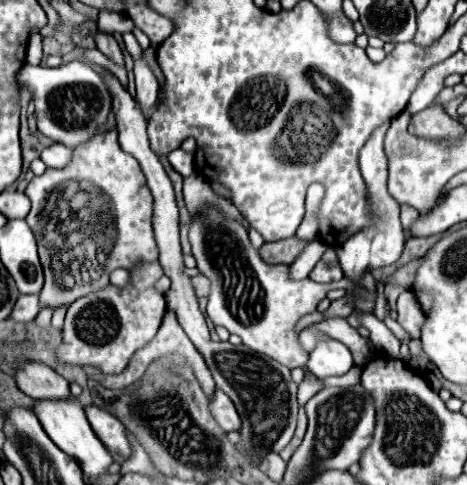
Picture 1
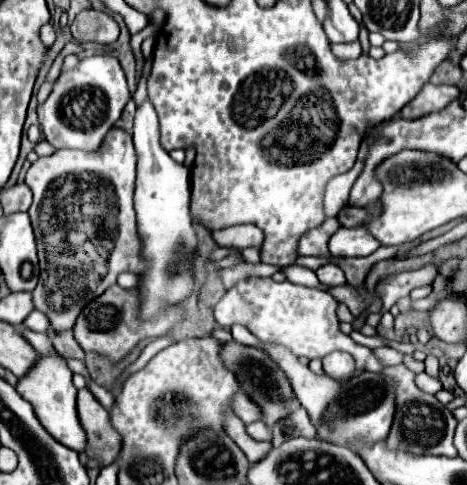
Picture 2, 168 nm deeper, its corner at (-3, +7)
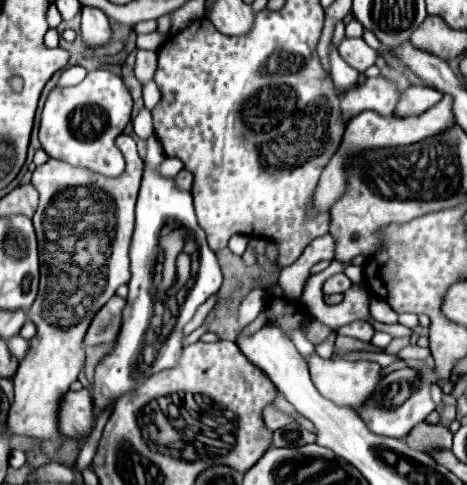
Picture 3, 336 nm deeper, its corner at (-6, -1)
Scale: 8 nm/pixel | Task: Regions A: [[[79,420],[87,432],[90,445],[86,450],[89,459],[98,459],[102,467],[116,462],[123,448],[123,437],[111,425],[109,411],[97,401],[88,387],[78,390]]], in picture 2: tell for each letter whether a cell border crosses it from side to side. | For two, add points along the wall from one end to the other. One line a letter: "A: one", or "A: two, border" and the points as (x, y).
A: one

